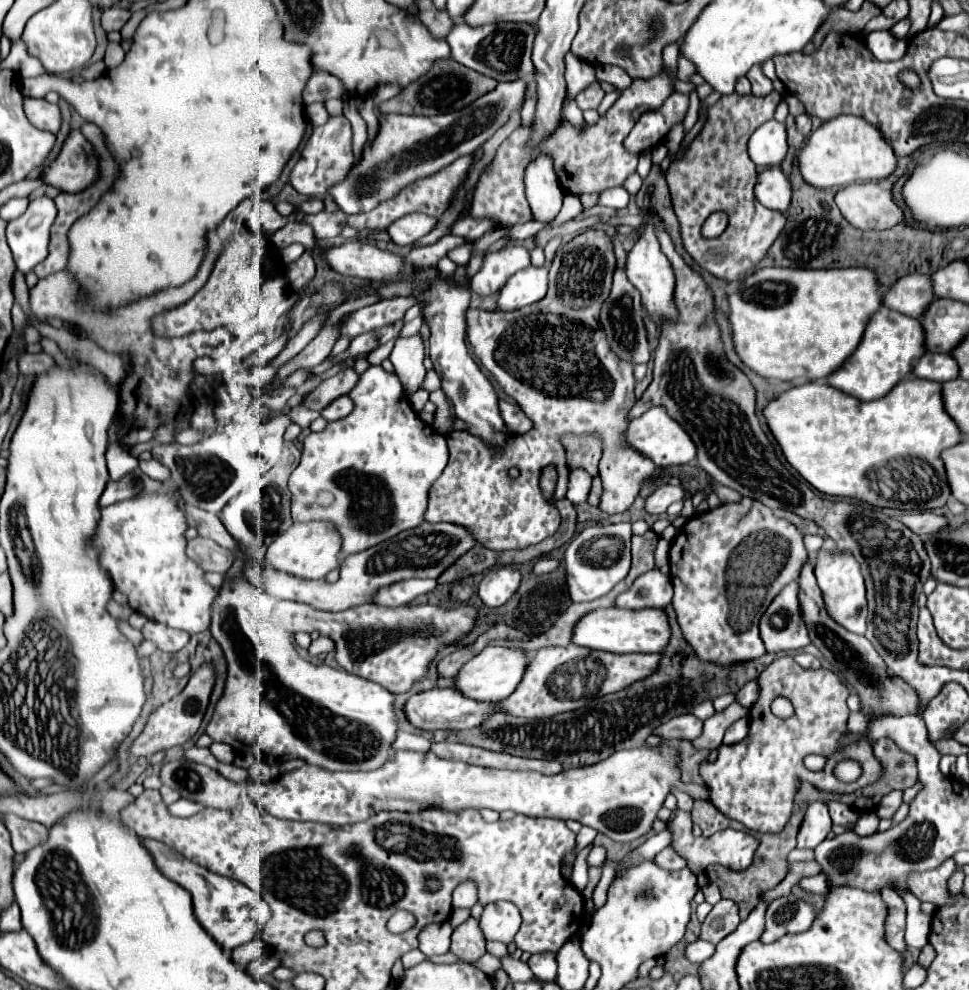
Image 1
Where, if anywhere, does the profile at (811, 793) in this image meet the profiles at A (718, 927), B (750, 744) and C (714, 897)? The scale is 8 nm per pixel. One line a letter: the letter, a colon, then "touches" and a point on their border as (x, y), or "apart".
A: touches (736, 904)
B: touches (793, 807)
C: touches (716, 886)

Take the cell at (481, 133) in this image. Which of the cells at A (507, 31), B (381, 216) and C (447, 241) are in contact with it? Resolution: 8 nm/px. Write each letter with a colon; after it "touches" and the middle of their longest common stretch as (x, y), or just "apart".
A: touches (512, 80)
B: touches (410, 183)
C: apart

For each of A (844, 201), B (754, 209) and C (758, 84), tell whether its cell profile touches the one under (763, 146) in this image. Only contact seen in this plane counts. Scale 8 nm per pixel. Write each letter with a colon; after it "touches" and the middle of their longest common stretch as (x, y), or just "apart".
A: apart
B: touches (747, 144)
C: apart

